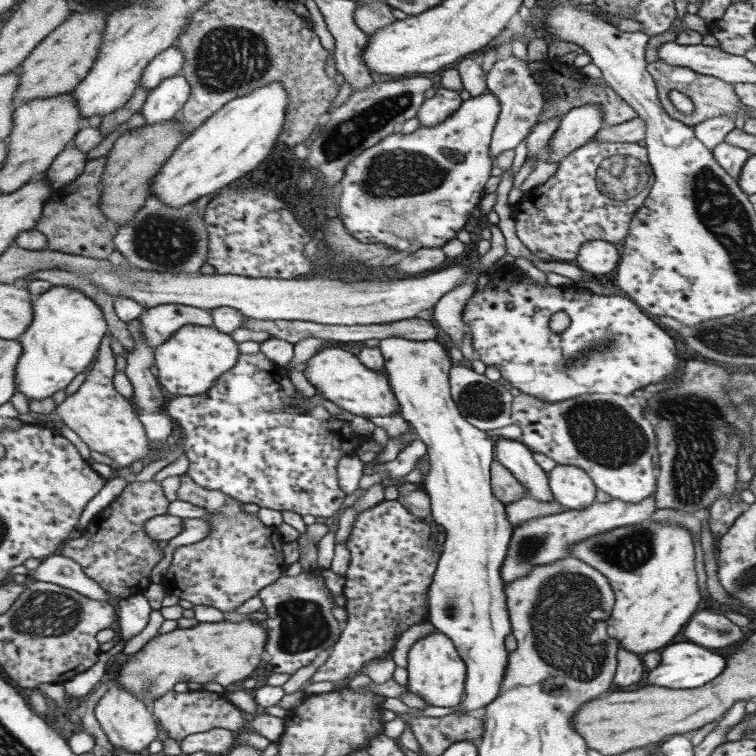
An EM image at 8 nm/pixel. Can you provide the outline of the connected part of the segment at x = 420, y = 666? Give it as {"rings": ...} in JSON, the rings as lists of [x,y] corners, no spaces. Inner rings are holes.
{"rings":[[[440,630],[430,633],[412,645],[407,655],[408,689],[431,707],[450,708],[462,702],[465,694],[466,664],[459,657],[454,642]]]}

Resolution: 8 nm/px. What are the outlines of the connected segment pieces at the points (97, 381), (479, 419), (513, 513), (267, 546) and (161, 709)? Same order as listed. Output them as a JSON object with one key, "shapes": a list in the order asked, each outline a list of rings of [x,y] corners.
{"shapes":[[[[110,331],[106,333],[94,362],[86,371],[86,379],[74,395],[68,396],[62,404],[57,406],[55,415],[62,418],[62,424],[72,429],[90,450],[96,450],[110,457],[114,461],[113,467],[123,468],[139,460],[148,462],[153,452],[132,400],[124,398],[114,388],[116,359],[110,347],[112,335]]],[[[466,363],[455,364],[450,369],[451,398],[458,408],[459,414],[472,426],[486,433],[516,422],[511,416],[513,396],[507,384],[489,380],[484,374],[478,374]]],[[[526,496],[506,504],[506,517],[510,519],[512,527],[515,528],[518,523],[536,517],[552,515],[552,513],[560,513],[562,510],[566,510],[566,508],[556,500],[540,502],[540,500]]],[[[186,474],[180,478],[177,499],[210,511],[211,534],[200,543],[180,546],[172,554],[171,564],[161,583],[165,592],[200,606],[212,606],[232,612],[262,588],[276,582],[286,569],[282,539],[278,527],[266,526],[255,514],[242,510],[242,502],[220,490],[206,490]]],[[[193,687],[184,693],[170,690],[170,692],[156,698],[149,705],[154,718],[164,726],[168,737],[174,738],[178,742],[184,740],[186,736],[208,732],[212,728],[224,728],[232,732],[234,730],[254,730],[268,738],[268,740],[278,741],[286,728],[284,718],[264,714],[257,716],[254,721],[241,710],[240,706],[231,704],[231,701],[228,701],[224,695],[201,690],[197,687]]]]}

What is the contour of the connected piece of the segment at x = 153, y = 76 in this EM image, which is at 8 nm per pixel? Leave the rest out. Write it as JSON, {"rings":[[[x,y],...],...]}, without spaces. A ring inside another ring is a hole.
{"rings":[[[173,46],[158,54],[142,74],[139,86],[144,88],[146,92],[154,90],[162,80],[172,78],[180,74],[183,66],[184,58],[182,52]]]}

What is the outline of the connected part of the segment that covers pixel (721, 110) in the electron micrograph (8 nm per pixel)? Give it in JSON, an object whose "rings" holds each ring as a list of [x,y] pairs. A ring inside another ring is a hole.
{"rings":[[[660,59],[656,60],[656,62],[652,62],[652,64],[647,64],[647,69],[656,82],[658,98],[662,102],[664,110],[666,110],[673,119],[686,122],[686,124],[698,124],[698,122],[709,118],[728,115],[734,119],[734,122],[739,122],[740,124],[741,122],[746,122],[746,119],[753,117],[747,113],[748,107],[745,112],[738,113],[740,106],[744,104],[735,93],[734,85],[729,82],[724,82],[721,78],[702,74],[688,67],[665,64]],[[672,90],[678,90],[678,92],[682,92],[684,96],[688,96],[688,98],[692,100],[694,111],[692,111],[690,115],[686,115],[684,112],[680,112],[676,109],[669,97]]]}

